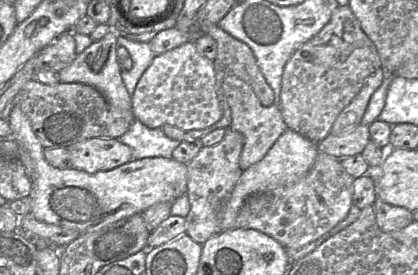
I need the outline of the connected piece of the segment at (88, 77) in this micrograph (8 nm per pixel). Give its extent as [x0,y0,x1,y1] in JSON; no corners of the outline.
[58,32,132,110]

